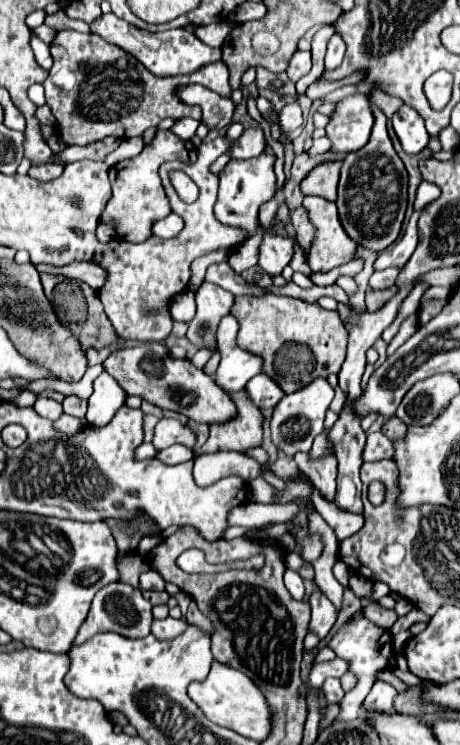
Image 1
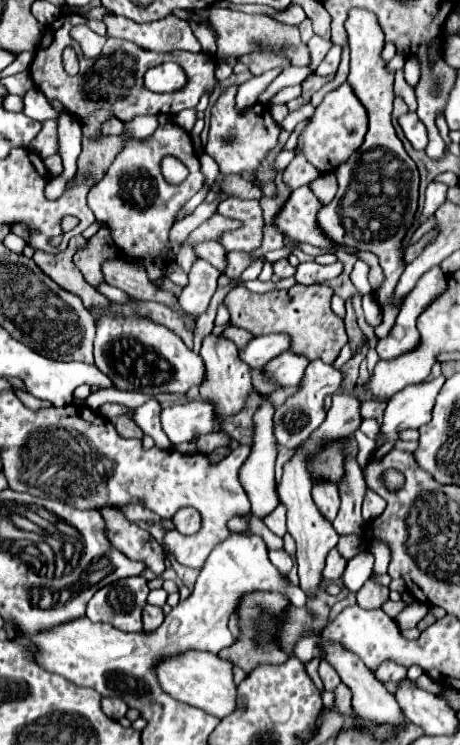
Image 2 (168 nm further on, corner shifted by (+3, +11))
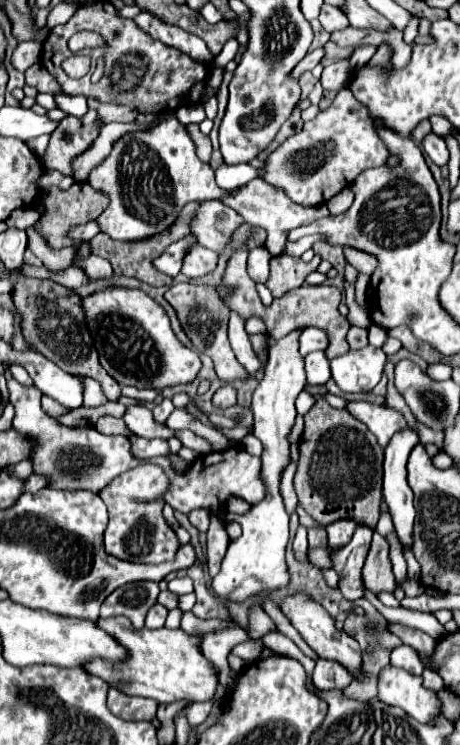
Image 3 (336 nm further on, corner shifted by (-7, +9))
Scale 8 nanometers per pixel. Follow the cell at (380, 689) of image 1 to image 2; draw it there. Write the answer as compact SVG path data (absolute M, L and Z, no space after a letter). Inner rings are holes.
M384 662L374 674L376 674L376 680L380 682L400 682L406 676L406 668L394 662Z

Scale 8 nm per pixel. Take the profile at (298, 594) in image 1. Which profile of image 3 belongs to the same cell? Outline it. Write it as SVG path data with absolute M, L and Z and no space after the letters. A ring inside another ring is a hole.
M298 526L296 538L294 538L294 552L306 554L306 550L308 550L308 540L306 540L306 528L304 528L304 526Z

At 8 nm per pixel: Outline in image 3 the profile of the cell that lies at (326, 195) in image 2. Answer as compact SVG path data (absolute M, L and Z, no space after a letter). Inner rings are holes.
M346 188L338 196L334 196L334 200L330 200L330 204L326 204L326 206L328 206L330 214L342 214L352 206L352 202L354 202L354 192L350 188Z

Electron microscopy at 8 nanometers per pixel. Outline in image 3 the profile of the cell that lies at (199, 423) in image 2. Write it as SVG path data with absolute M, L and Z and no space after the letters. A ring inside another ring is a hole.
M224 384L220 390L216 390L214 394L214 406L218 408L228 408L236 404L236 388L232 388L230 384Z

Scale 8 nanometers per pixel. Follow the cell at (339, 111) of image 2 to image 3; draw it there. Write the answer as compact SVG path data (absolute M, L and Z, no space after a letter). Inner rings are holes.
M344 88L326 110L322 110L314 120L304 122L304 128L298 134L286 138L266 158L260 178L270 186L284 190L292 202L318 206L348 188L360 172L382 166L386 160L386 144L372 128L366 106L362 106L354 94Z

